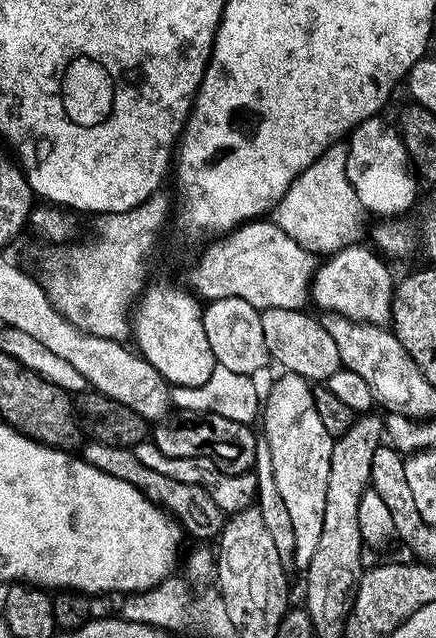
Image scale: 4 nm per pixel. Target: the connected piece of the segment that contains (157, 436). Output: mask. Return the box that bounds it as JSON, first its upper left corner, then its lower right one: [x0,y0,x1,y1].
[151,409,257,475]

